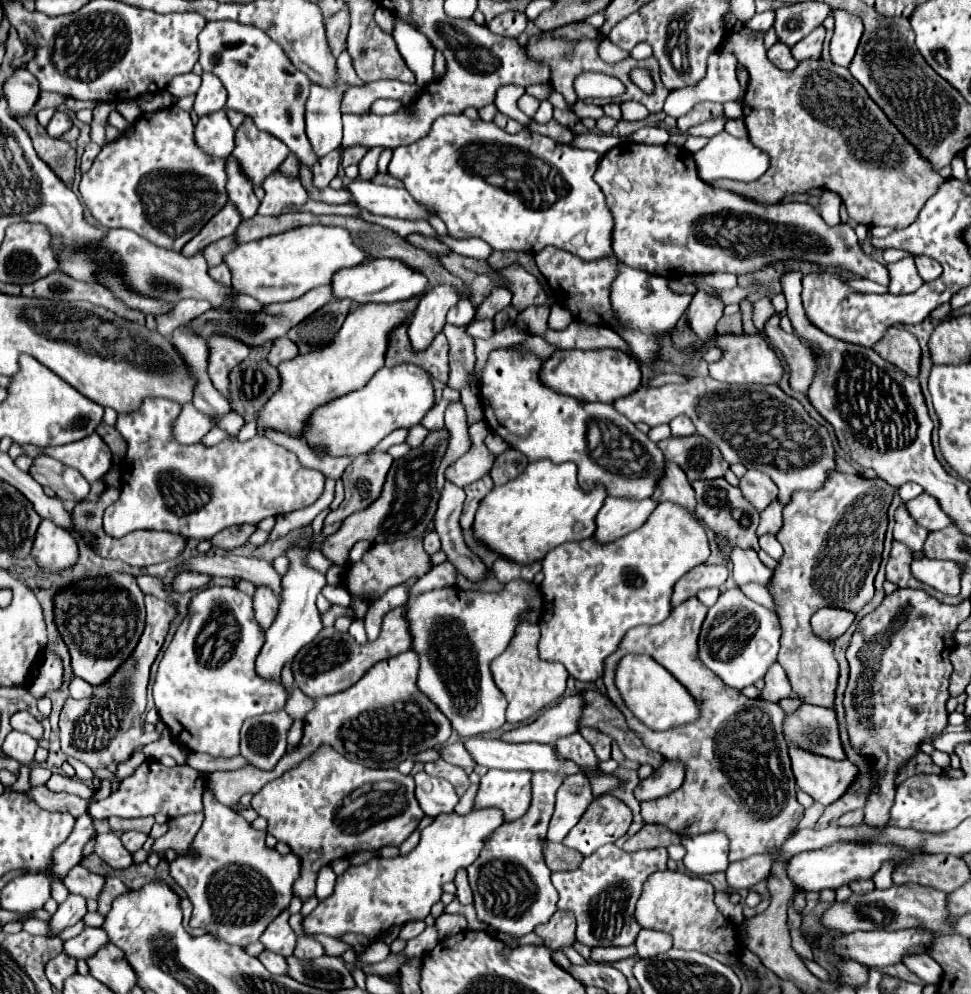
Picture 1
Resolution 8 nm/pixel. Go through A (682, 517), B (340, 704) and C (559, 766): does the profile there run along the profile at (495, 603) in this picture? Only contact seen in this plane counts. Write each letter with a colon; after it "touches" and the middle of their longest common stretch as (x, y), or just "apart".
A: touches (542, 599)
B: touches (427, 695)
C: touches (474, 735)

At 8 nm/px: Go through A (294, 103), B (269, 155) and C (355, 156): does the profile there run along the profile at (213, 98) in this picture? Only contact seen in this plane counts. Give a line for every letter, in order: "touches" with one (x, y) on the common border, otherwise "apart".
A: touches (221, 84)
B: apart
C: apart

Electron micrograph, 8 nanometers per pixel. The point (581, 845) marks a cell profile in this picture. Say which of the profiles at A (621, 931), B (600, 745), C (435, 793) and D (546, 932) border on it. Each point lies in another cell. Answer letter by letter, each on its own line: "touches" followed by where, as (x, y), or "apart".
A: touches (598, 848)
B: apart
C: apart
D: apart

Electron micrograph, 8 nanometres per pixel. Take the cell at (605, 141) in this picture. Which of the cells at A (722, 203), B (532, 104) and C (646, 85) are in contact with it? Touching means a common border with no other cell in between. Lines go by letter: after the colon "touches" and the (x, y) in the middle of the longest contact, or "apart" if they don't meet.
A: touches (611, 149)
B: apart
C: apart

